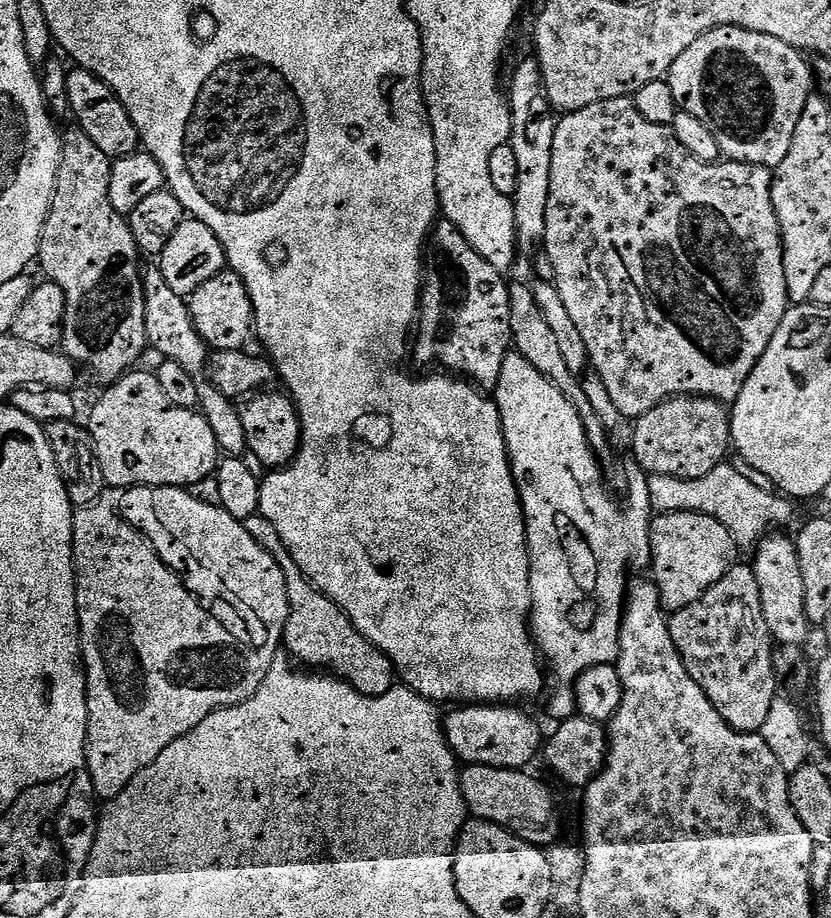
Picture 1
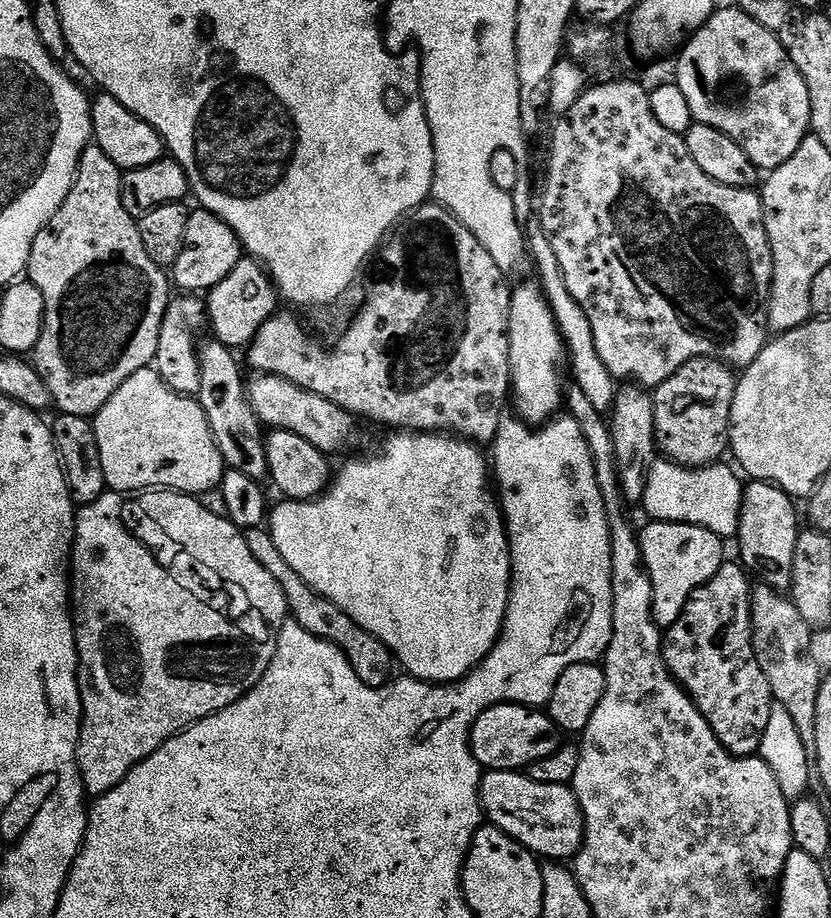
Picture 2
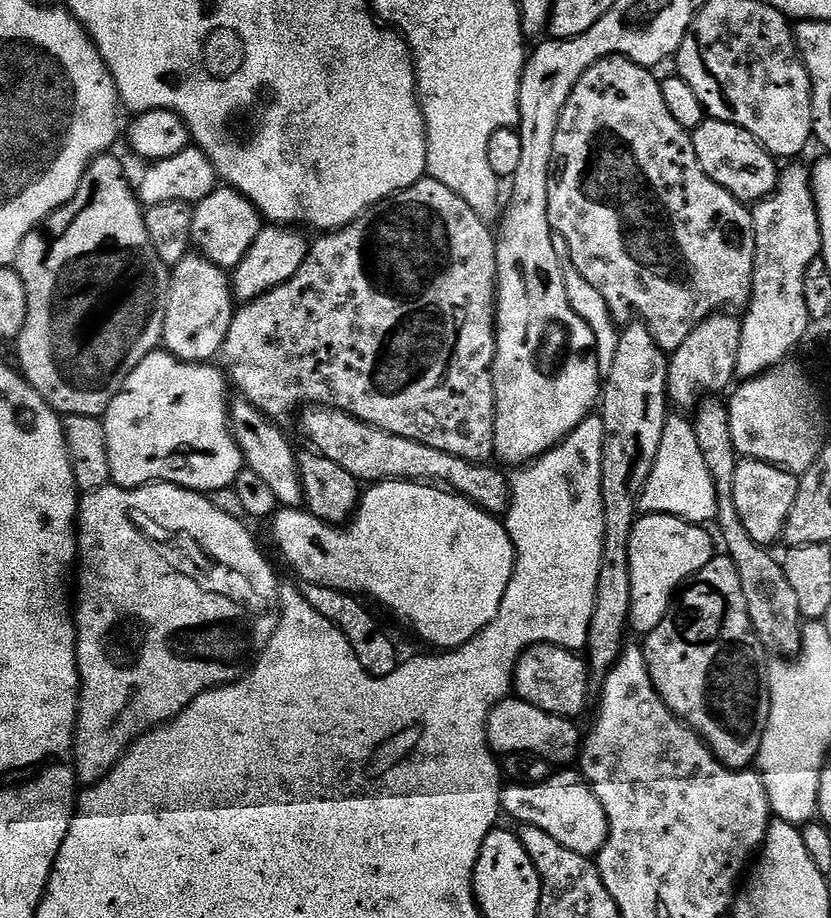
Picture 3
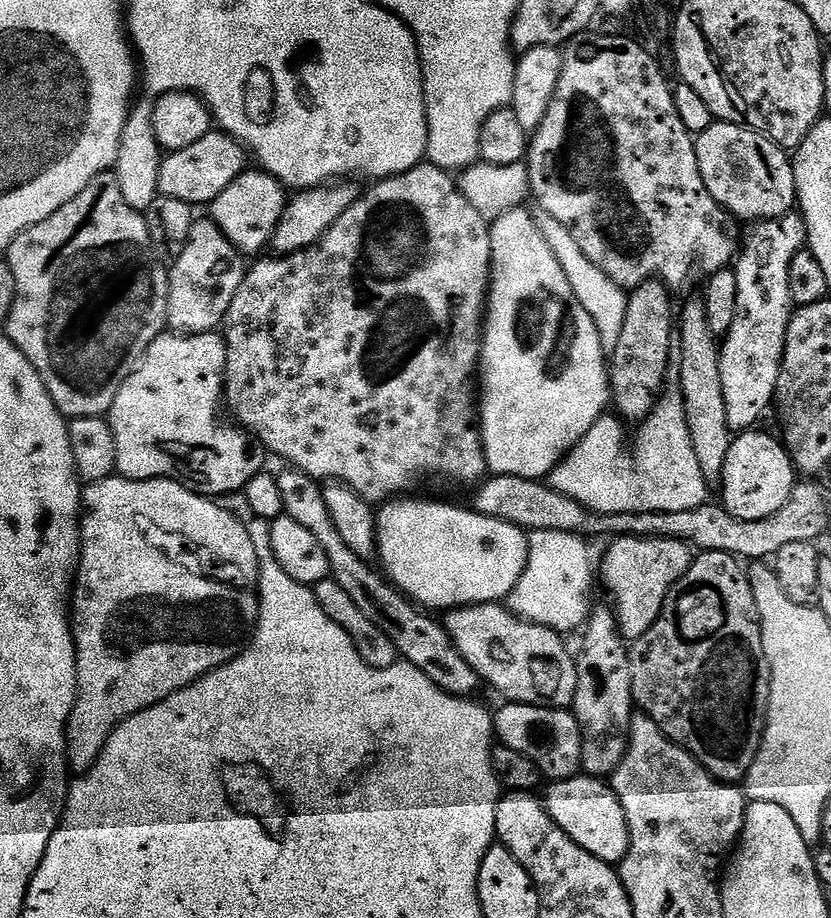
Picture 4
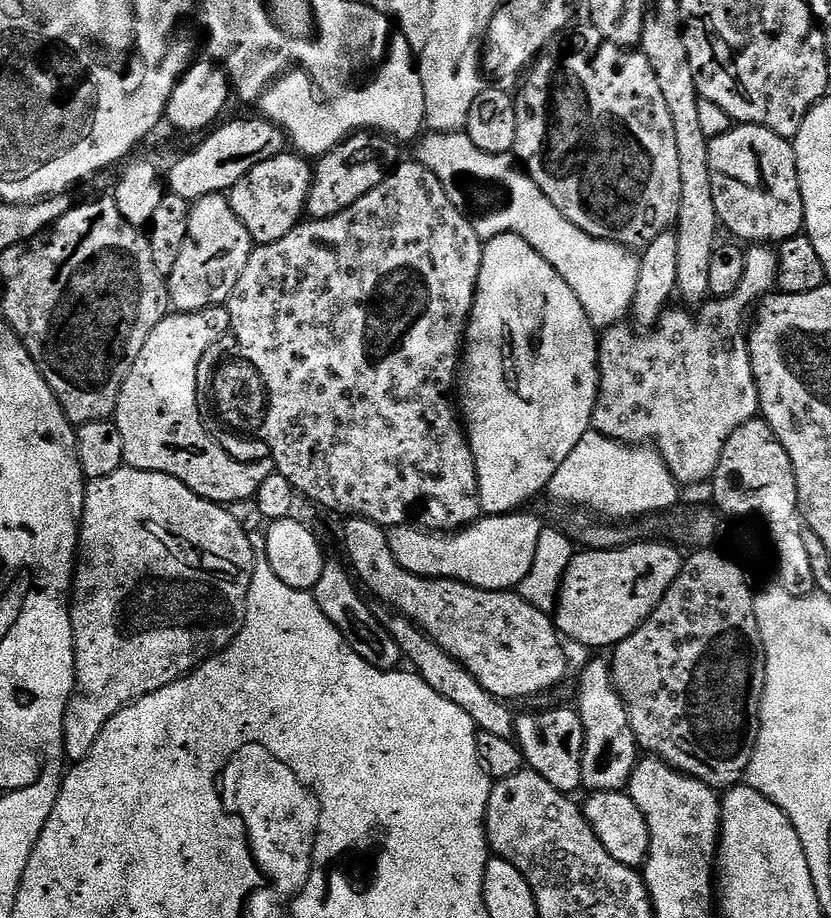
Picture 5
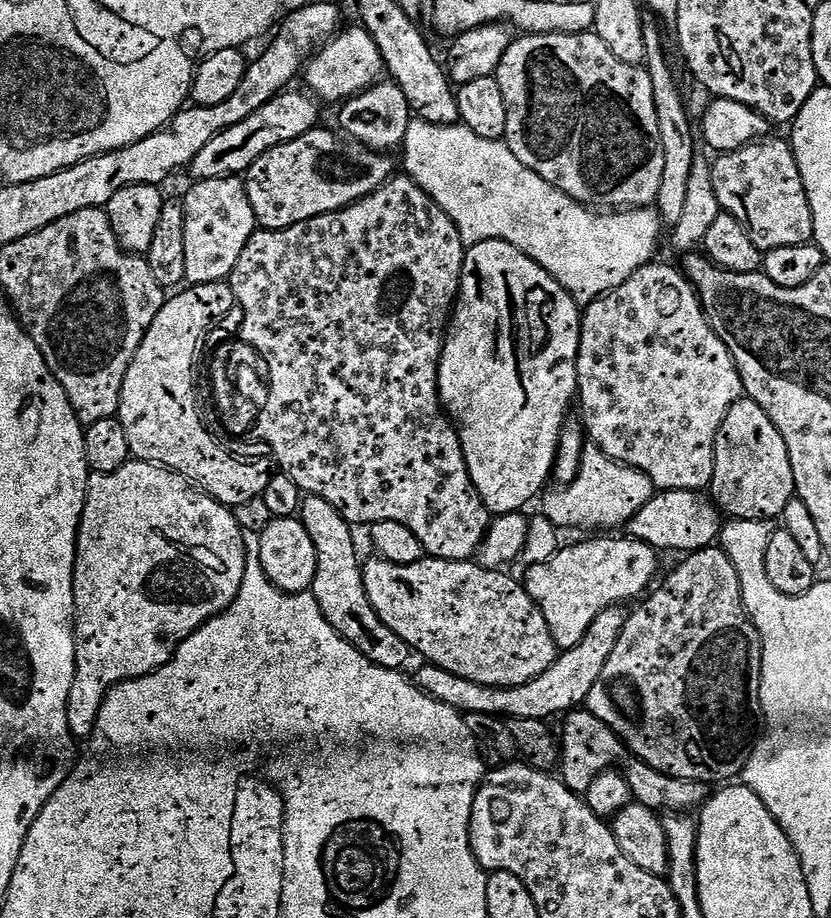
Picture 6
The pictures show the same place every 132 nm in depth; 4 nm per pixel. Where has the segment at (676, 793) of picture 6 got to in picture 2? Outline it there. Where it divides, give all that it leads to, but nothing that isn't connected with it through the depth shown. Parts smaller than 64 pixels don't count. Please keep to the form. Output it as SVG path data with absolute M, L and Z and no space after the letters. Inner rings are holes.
M497 702L489 704L479 716L470 729L470 747L476 755L478 763L488 770L507 768L509 770L519 769L520 764L538 755L540 748L548 744L552 736L554 721L547 711L535 712L527 708L524 702Z

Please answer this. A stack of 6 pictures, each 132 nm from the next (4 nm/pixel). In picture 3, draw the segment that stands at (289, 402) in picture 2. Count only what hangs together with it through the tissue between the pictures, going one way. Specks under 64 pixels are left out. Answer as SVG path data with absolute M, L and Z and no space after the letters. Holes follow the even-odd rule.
M328 404L305 407L299 416L300 428L312 443L309 445L321 456L330 458L330 462L338 462L338 466L342 466L342 470L349 472L357 482L427 482L433 486L443 486L457 496L465 496L472 504L477 504L484 511L493 514L503 513L510 503L509 477L503 476L498 469L491 468L491 463L458 458L454 454L434 450L434 446L390 434L354 418L341 408L331 408Z

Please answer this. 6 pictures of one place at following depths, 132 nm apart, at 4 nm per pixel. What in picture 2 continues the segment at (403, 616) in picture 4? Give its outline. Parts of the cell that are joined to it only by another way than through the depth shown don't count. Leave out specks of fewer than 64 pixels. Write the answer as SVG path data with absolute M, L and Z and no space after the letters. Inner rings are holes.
M209 338L208 341L199 345L200 353L200 390L198 399L206 418L210 422L210 430L216 439L216 445L222 455L224 463L228 468L237 468L250 478L263 481L268 476L268 459L266 458L266 432L260 420L256 417L256 412L250 406L246 395L245 377L240 377L240 368L236 365L233 349L228 348L220 340Z

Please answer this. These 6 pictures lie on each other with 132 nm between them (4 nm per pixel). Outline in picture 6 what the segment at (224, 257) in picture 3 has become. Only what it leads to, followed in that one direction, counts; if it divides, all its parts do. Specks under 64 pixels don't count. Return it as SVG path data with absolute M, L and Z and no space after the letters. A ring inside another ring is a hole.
M324 127L311 128L306 134L302 134L302 138L294 138L289 144L274 146L274 150L262 154L262 158L255 160L248 168L244 185L250 198L250 206L254 206L256 223L261 229L273 232L295 224L304 224L310 218L327 212L341 212L343 208L349 208L353 200L369 196L392 179L394 169L391 155L373 152L355 142L345 142L335 131L332 133Z

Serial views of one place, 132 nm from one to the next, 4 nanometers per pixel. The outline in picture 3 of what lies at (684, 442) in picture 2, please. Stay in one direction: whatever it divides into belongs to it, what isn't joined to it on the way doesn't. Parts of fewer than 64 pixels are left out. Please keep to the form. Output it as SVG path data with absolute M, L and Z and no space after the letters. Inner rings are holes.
M728 314L707 316L671 353L668 366L667 399L680 408L695 409L705 394L720 394L736 376L738 350L742 342L741 321ZM720 315L720 316L719 316ZM732 380L732 381L731 381ZM704 392L704 393L703 393Z

